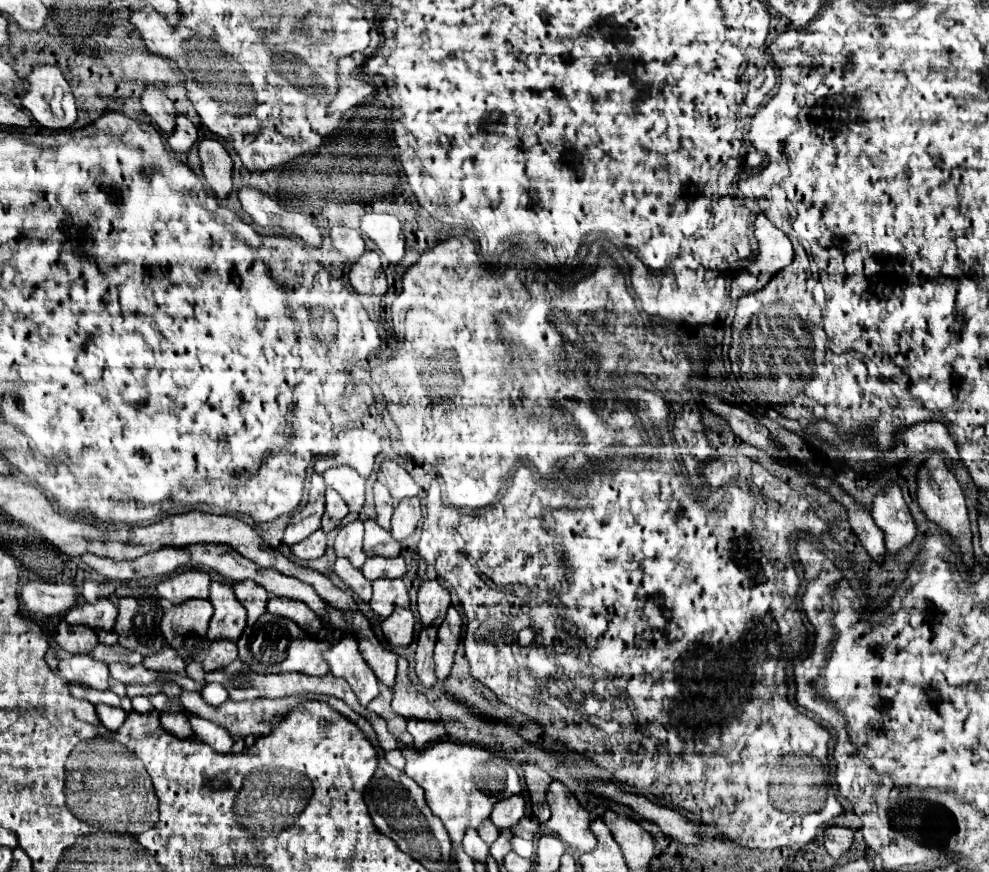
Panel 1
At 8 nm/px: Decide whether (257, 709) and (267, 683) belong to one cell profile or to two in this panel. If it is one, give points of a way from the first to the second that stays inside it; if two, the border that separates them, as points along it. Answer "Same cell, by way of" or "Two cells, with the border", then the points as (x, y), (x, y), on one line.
Two cells, with the border (229, 699), (235, 701), (276, 699), (304, 692), (313, 692), (317, 693), (317, 695), (339, 698), (345, 703)

